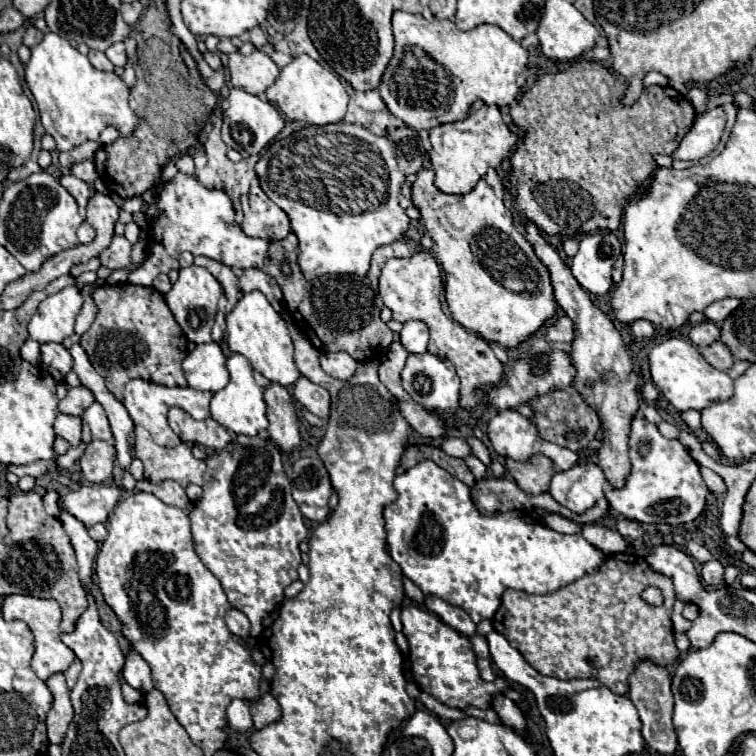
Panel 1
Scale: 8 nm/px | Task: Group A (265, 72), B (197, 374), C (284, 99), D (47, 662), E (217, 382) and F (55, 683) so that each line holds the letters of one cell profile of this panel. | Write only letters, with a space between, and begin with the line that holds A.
A
B E
C
D
F

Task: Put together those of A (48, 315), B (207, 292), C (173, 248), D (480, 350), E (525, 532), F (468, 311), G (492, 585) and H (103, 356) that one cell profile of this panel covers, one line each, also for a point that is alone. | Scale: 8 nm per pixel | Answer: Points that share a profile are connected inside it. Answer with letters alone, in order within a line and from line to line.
A
B
C
D
E G
F
H

